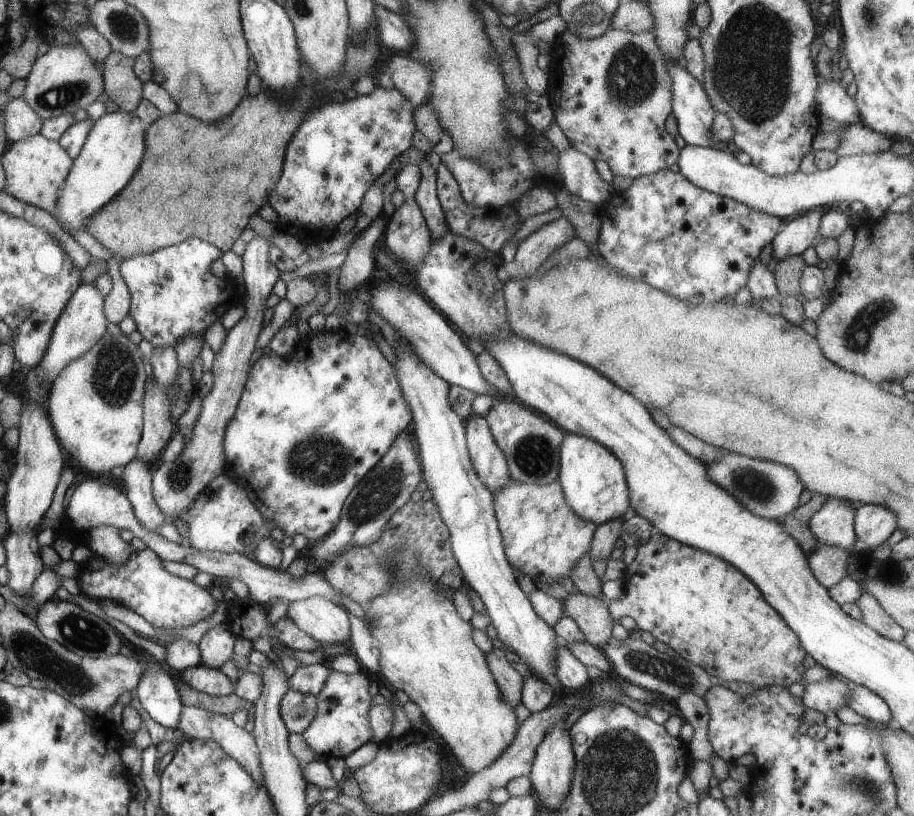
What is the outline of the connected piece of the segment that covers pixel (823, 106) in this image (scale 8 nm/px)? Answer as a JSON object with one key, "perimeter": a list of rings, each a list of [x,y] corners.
{"perimeter":[[[819,78],[819,87],[815,101],[820,115],[827,116],[843,125],[853,125],[861,122],[858,105],[855,97],[846,93],[846,88],[833,80],[822,81]]]}

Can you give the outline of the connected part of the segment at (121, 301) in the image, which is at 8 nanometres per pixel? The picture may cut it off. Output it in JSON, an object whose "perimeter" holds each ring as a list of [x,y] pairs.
{"perimeter":[[[114,255],[106,261],[107,273],[113,280],[113,289],[108,296],[105,296],[104,309],[108,321],[114,324],[120,324],[128,316],[131,307],[131,294],[119,271],[123,262],[121,256]]]}

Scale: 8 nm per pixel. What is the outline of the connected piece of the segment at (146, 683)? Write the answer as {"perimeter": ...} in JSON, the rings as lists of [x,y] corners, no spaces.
{"perimeter":[[[137,646],[133,650],[136,658],[148,666],[136,687],[136,694],[158,725],[171,732],[185,708],[175,686],[175,676],[168,669],[162,669],[160,662],[148,651]]]}

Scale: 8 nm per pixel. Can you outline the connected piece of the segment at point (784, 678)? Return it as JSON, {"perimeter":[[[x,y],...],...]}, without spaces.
{"perimeter":[[[657,533],[637,548],[636,558],[626,565],[622,580],[625,592],[609,607],[614,618],[634,618],[637,629],[650,632],[655,640],[668,644],[680,657],[703,668],[710,676],[722,678],[726,683],[748,683],[752,688],[772,685],[788,688],[794,682],[808,684],[804,667],[807,652],[802,648],[798,635],[766,602],[755,584],[719,556]]]}

